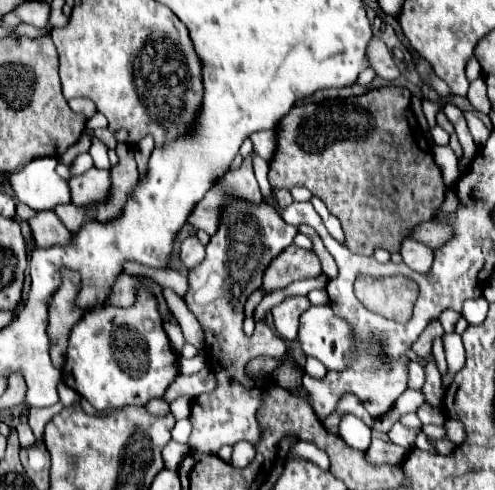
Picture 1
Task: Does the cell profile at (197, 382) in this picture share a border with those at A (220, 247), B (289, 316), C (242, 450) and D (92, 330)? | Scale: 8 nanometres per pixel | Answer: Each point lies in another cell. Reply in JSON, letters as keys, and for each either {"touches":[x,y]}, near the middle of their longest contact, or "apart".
{"A":{"touches":[214,386]},"B":"apart","C":"apart","D":{"touches":[171,385]}}

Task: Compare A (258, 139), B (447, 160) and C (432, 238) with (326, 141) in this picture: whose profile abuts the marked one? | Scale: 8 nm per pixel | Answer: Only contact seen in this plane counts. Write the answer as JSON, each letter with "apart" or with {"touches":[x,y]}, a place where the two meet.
{"A":{"touches":[276,145]},"B":{"touches":[438,166]},"C":{"touches":[420,224]}}

